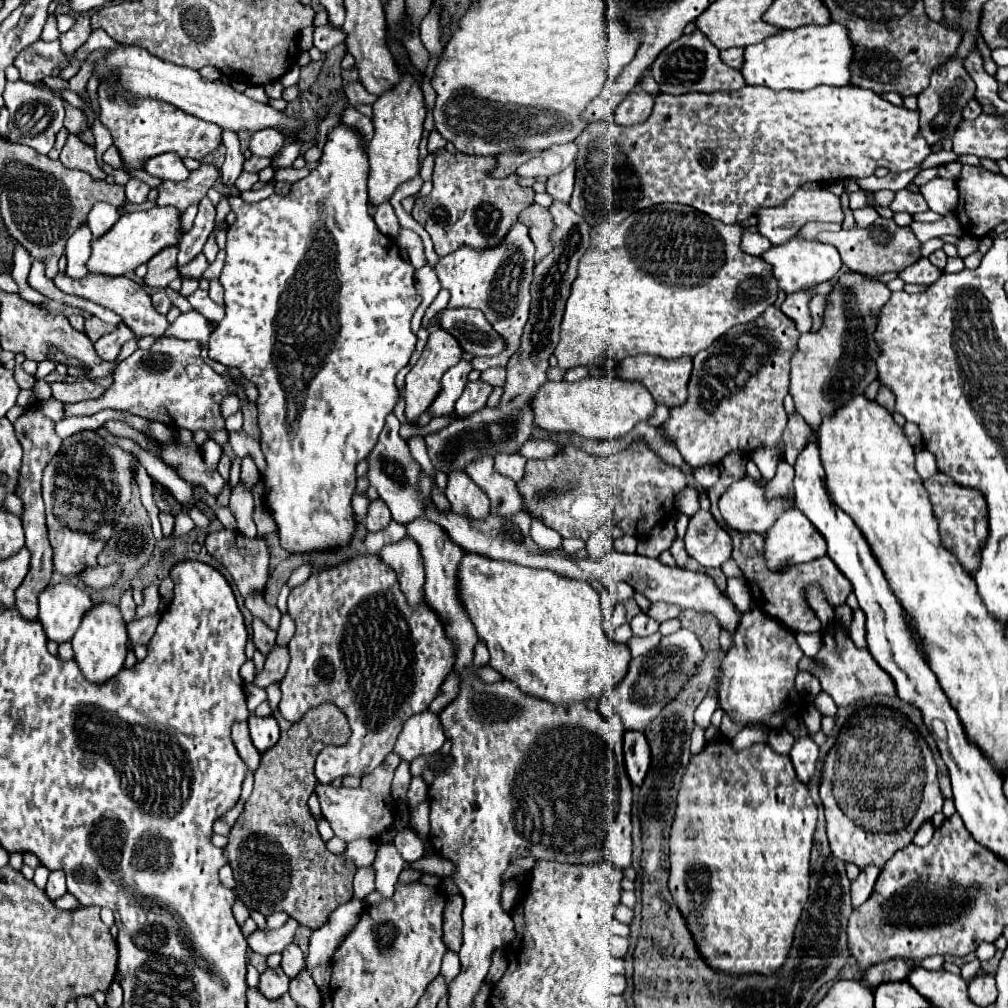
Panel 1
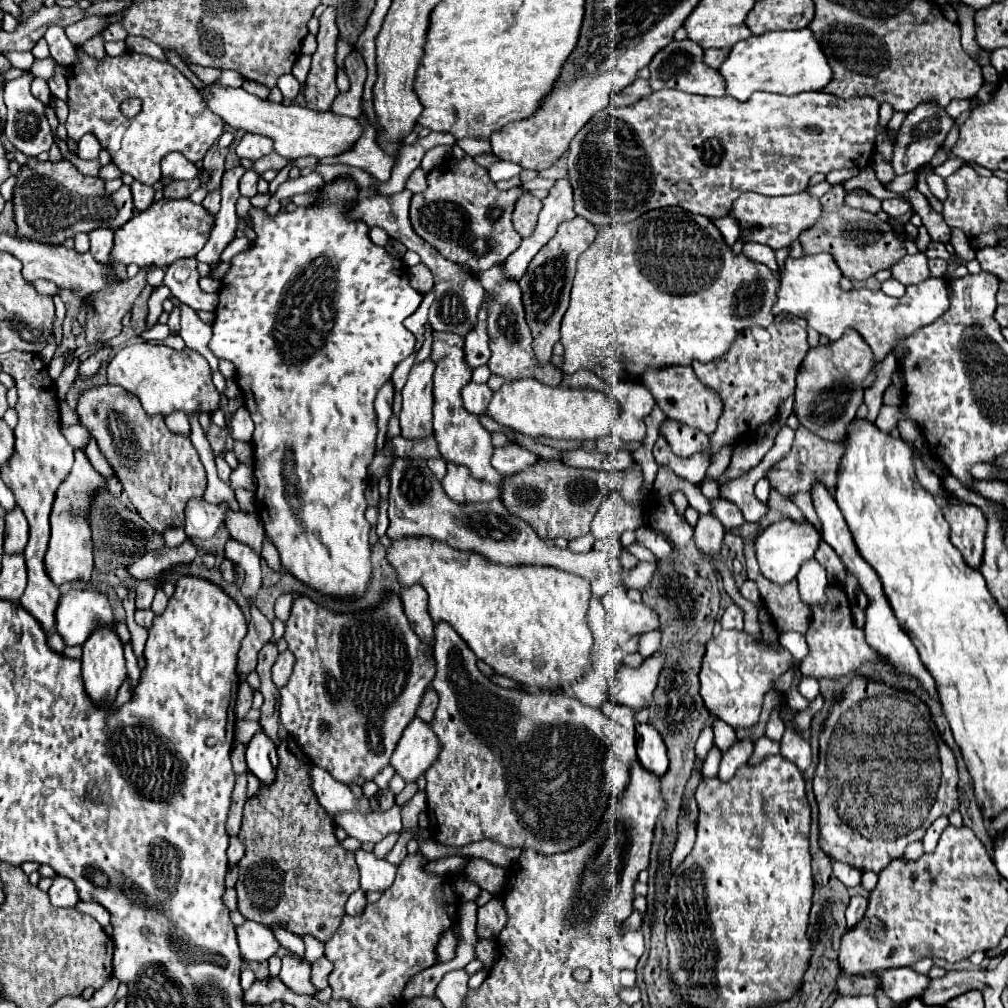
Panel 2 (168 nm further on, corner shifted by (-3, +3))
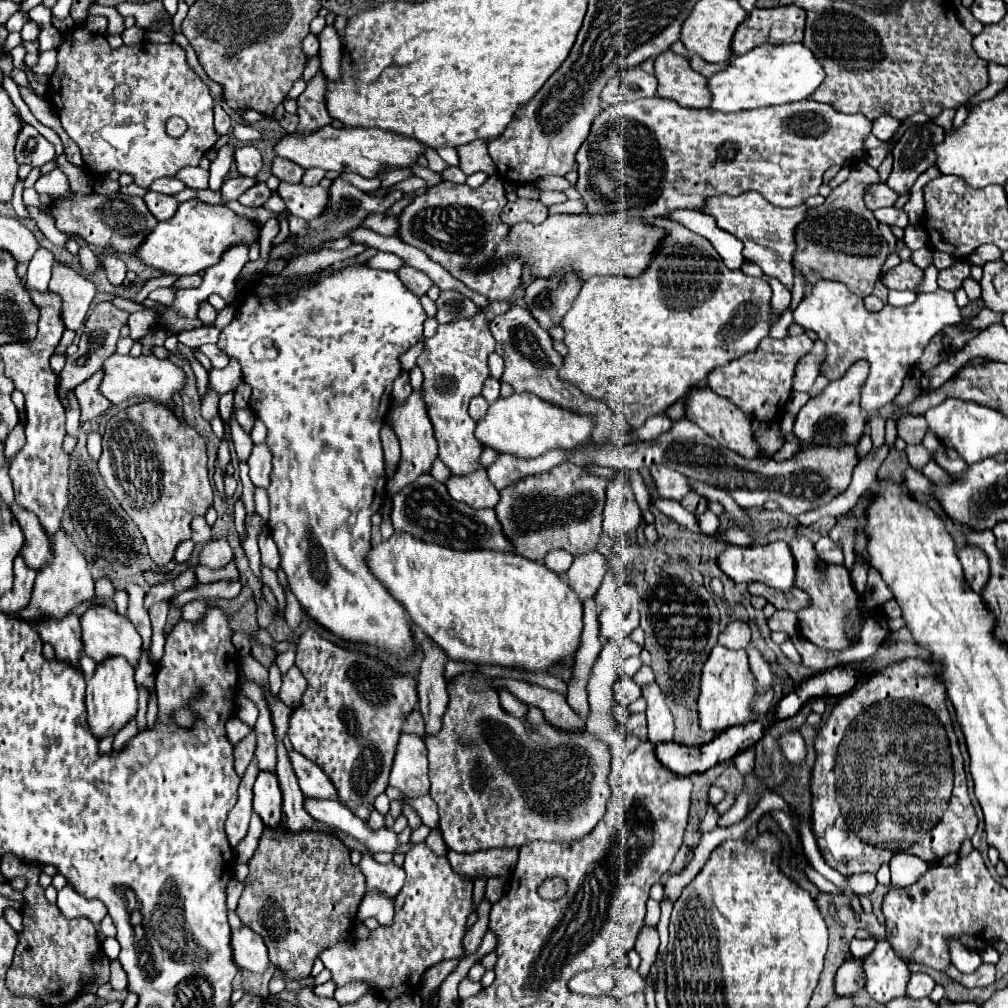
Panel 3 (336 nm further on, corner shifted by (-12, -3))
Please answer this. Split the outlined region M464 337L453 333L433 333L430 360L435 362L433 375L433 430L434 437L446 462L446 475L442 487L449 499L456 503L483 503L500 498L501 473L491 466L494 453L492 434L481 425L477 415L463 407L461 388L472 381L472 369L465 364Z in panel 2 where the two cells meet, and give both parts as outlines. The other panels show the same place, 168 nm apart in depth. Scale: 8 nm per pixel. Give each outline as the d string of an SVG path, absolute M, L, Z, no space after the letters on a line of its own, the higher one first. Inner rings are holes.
M433 333L433 348L430 360L435 362L433 375L433 430L434 437L445 462L463 465L471 475L502 490L501 473L491 466L494 453L492 434L481 425L477 415L463 407L461 388L472 381L472 369L465 364L463 352L464 337L453 333Z
M446 462L446 475L442 487L449 499L456 503L483 503L500 498L502 490L475 479L463 465Z

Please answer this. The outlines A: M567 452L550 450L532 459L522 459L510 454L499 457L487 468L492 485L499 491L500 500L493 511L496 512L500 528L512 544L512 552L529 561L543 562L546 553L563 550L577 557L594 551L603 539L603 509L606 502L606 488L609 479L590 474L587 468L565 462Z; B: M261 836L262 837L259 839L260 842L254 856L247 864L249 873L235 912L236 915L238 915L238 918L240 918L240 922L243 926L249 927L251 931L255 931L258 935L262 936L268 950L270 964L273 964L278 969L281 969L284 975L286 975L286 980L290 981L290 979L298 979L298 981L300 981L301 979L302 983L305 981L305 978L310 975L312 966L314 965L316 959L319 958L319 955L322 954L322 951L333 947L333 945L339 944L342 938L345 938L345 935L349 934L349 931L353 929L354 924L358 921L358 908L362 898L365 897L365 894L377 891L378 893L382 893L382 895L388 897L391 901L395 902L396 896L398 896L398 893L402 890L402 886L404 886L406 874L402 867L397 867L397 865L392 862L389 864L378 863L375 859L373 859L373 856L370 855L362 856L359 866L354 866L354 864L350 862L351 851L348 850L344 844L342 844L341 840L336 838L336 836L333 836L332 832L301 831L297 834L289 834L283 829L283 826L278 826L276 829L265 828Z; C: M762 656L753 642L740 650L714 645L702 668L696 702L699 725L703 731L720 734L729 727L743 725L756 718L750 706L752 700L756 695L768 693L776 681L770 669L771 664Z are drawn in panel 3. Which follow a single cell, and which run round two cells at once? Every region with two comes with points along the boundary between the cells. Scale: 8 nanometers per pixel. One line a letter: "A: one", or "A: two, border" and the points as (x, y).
A: two, border (564, 462), (539, 474), (523, 476), (499, 492)
B: two, border (359, 865), (359, 870), (364, 878), (365, 893)
C: two, border (745, 649), (749, 669), (755, 678), (754, 683), (757, 694)

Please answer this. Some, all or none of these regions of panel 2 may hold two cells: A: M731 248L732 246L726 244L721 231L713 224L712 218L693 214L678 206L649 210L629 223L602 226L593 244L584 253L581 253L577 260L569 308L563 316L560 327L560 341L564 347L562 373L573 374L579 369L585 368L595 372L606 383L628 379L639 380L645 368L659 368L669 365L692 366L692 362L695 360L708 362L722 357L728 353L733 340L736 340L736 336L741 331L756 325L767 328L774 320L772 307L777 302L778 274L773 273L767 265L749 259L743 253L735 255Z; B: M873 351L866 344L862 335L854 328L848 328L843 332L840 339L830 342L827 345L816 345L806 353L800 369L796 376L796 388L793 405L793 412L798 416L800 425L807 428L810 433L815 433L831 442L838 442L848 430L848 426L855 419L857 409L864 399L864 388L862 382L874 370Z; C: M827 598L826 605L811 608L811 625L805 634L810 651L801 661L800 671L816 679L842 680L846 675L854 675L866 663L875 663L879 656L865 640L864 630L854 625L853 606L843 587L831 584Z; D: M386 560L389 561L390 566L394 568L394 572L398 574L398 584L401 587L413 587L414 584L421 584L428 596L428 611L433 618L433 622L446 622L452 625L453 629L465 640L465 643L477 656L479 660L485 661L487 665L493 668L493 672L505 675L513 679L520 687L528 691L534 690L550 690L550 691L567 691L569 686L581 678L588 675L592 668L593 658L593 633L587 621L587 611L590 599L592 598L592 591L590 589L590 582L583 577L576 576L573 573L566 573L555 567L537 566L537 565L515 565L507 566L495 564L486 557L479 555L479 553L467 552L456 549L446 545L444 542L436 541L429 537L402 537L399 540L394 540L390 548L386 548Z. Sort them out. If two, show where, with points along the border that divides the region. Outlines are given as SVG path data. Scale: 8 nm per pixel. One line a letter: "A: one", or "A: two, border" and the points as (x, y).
A: one
B: one
C: one
D: one

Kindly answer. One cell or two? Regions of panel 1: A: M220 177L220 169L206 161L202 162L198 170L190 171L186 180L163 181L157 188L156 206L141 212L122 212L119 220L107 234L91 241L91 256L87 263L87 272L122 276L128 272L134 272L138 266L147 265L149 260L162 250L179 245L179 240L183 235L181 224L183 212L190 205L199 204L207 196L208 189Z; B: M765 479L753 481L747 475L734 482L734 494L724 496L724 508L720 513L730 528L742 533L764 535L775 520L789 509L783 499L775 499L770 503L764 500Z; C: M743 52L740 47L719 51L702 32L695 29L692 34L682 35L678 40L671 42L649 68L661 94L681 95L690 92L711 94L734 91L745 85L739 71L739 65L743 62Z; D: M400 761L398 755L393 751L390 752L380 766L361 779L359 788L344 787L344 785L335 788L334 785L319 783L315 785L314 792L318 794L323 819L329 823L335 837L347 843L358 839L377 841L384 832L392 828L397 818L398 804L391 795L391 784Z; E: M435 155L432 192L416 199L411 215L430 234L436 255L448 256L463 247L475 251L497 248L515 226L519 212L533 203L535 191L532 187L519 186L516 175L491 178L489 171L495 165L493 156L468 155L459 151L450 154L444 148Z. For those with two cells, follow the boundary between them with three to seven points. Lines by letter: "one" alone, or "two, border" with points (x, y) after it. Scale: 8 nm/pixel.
A: two, border (156, 205), (174, 205), (182, 213)
B: one
C: two, border (720, 51), (719, 58), (727, 66), (738, 69)
D: one
E: one

